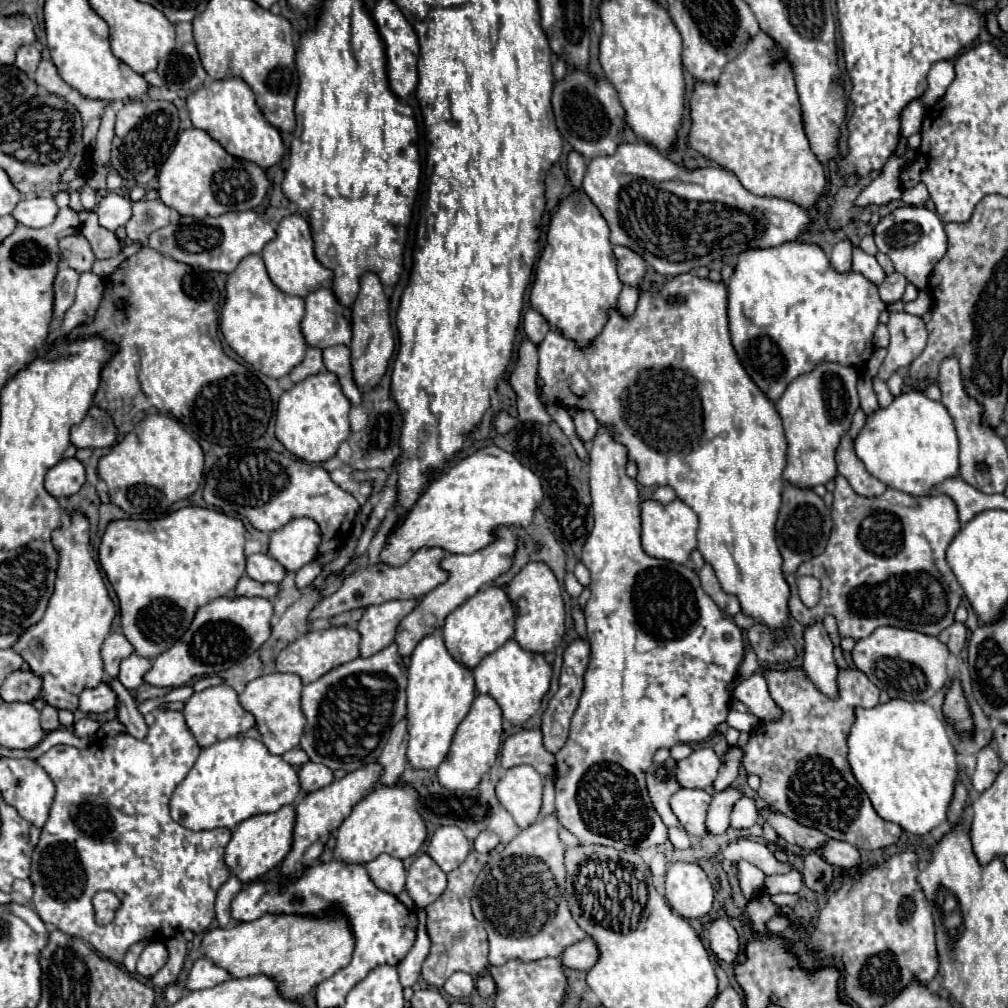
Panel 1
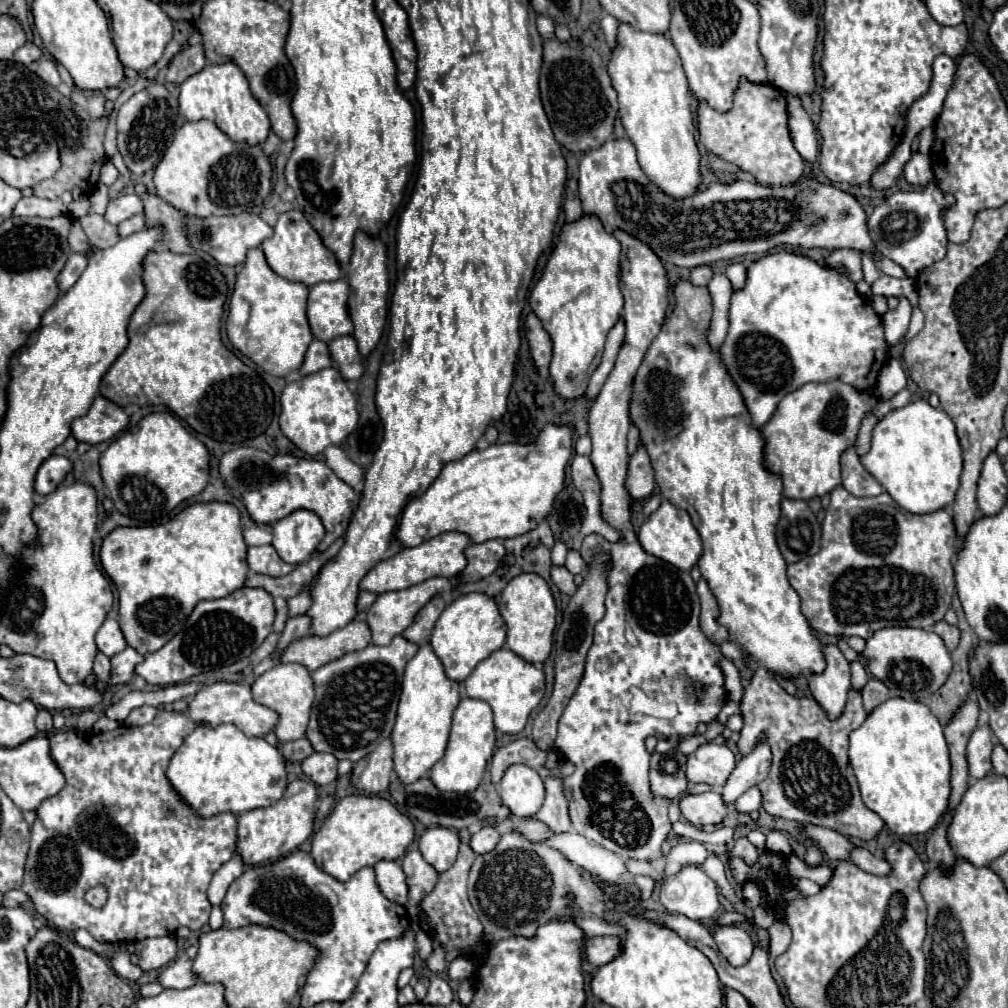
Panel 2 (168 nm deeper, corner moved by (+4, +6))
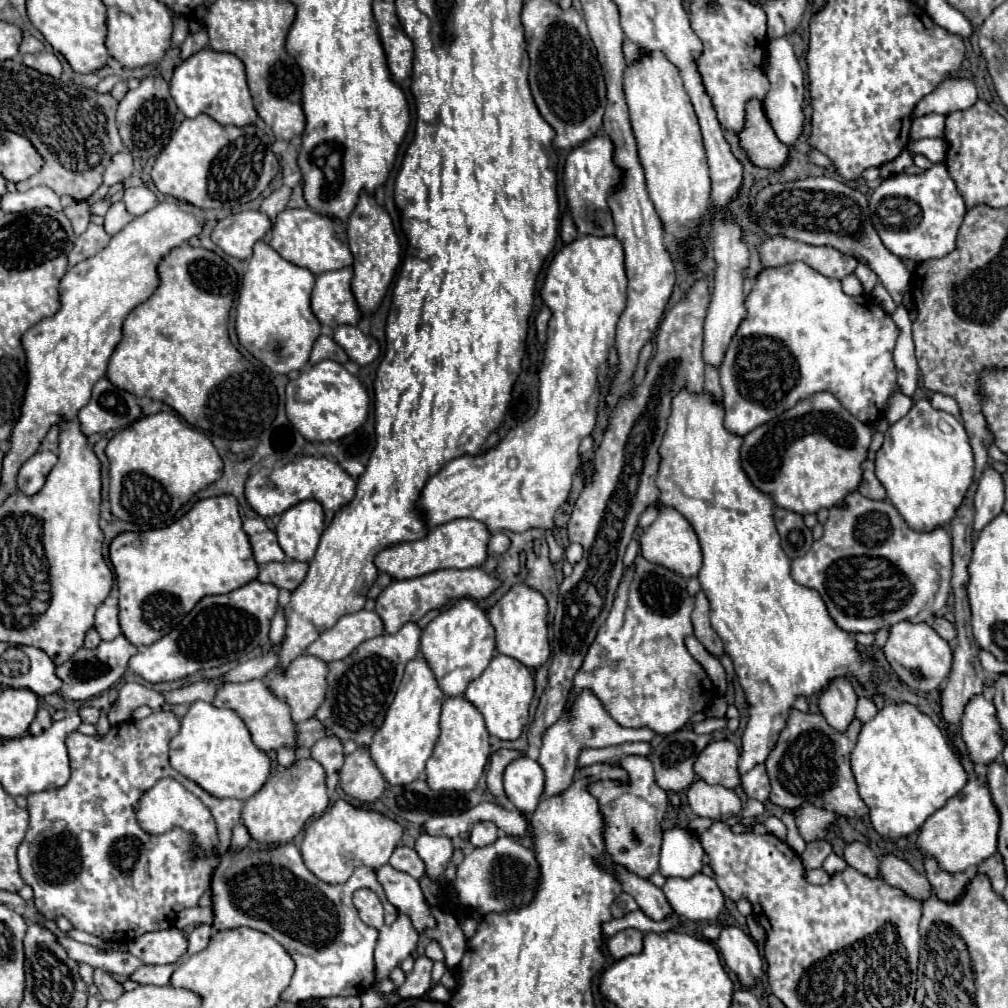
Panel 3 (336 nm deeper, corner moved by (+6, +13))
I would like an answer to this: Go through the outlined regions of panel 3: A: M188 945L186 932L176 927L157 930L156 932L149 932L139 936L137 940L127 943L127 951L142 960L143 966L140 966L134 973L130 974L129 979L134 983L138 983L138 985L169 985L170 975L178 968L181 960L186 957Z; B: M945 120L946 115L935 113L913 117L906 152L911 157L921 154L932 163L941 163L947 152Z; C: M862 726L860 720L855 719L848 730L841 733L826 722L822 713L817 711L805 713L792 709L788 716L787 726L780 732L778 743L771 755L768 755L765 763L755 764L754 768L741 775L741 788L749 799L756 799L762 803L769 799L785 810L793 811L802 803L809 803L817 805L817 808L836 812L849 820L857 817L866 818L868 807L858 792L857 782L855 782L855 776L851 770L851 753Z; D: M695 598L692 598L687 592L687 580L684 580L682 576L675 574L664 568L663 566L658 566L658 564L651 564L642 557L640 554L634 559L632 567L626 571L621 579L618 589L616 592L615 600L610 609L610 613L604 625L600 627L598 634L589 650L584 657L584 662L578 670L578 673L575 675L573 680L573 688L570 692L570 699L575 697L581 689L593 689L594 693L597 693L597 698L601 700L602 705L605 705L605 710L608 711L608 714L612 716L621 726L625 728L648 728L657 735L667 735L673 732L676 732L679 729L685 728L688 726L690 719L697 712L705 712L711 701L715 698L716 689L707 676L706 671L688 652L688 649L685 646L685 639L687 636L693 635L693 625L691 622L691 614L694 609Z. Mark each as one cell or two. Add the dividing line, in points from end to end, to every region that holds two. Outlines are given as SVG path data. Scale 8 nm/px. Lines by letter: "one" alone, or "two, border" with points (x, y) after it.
A: two, border (178, 963), (160, 964), (143, 965)
B: two, border (911, 139), (937, 137), (944, 140)
C: two, border (765, 763), (764, 767), (770, 785), (769, 798)
D: one

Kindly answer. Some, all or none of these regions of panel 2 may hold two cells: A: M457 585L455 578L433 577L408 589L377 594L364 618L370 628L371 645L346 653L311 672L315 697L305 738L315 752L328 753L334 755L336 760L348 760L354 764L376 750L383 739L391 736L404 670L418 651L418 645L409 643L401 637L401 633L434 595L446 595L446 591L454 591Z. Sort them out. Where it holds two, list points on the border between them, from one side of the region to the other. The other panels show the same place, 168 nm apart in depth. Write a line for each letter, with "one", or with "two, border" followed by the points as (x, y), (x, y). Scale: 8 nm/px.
A: two, border (400, 635), (397, 634), (385, 645), (371, 644)

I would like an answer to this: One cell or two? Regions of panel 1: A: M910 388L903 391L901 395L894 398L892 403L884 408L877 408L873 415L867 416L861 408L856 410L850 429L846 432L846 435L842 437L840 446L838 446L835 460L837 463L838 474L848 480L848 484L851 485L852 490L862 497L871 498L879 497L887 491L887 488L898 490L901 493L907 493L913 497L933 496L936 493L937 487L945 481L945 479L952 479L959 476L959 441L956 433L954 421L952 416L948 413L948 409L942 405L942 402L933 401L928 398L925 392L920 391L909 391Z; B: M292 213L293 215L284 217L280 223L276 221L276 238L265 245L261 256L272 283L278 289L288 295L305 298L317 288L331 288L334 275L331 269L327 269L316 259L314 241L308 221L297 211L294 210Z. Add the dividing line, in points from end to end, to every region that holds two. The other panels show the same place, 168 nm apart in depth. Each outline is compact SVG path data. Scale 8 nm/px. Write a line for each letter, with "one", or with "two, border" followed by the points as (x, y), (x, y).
A: two, border (867, 416), (866, 422), (854, 439), (853, 448), (855, 455), (865, 468), (887, 487)
B: one

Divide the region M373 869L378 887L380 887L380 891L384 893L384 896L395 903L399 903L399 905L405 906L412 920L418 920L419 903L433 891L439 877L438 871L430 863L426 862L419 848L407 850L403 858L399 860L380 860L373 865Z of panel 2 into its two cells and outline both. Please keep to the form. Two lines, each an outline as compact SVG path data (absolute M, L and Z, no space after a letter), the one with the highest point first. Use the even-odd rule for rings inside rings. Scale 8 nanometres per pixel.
M419 848L407 850L403 858L399 859L399 865L402 866L408 887L405 909L412 920L418 920L419 903L436 887L438 871L426 862Z
M380 860L373 865L380 891L391 901L405 906L408 887L399 860Z

